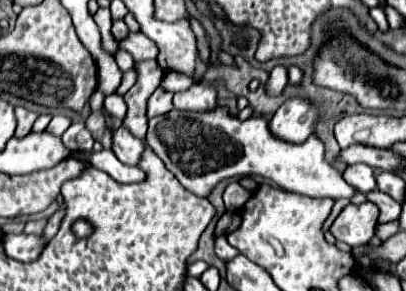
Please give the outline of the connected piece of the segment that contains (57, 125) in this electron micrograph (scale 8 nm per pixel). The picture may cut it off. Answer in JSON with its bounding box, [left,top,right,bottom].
[46,116,70,136]

